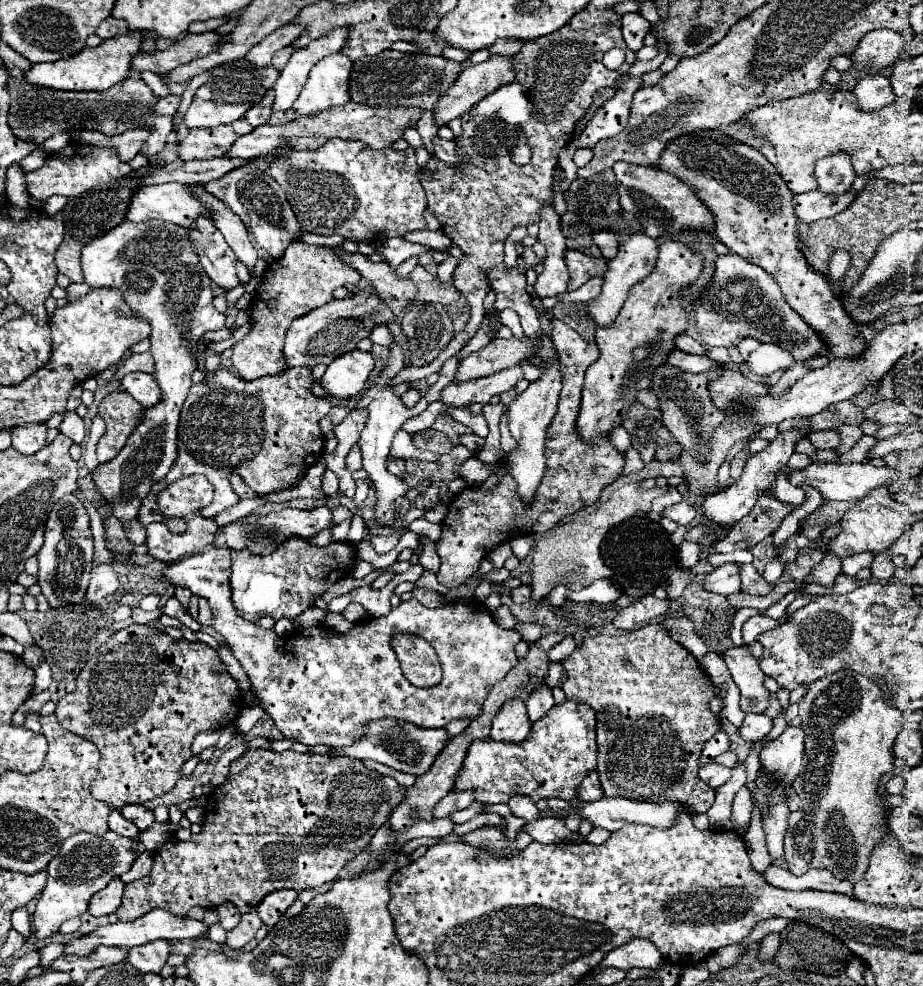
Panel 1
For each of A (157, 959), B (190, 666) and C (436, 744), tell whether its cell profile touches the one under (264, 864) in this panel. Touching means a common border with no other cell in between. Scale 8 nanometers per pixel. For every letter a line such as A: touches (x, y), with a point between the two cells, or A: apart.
A: apart
B: apart
C: touches (344, 756)

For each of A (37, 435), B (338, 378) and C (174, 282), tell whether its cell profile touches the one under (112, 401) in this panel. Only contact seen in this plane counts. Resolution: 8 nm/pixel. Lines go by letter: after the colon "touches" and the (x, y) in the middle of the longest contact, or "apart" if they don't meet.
A: apart
B: apart
C: touches (127, 440)

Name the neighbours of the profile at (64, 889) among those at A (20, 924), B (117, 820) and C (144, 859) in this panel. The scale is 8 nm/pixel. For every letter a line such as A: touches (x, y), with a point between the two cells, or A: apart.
A: touches (31, 924)
B: touches (122, 834)
C: touches (130, 868)

